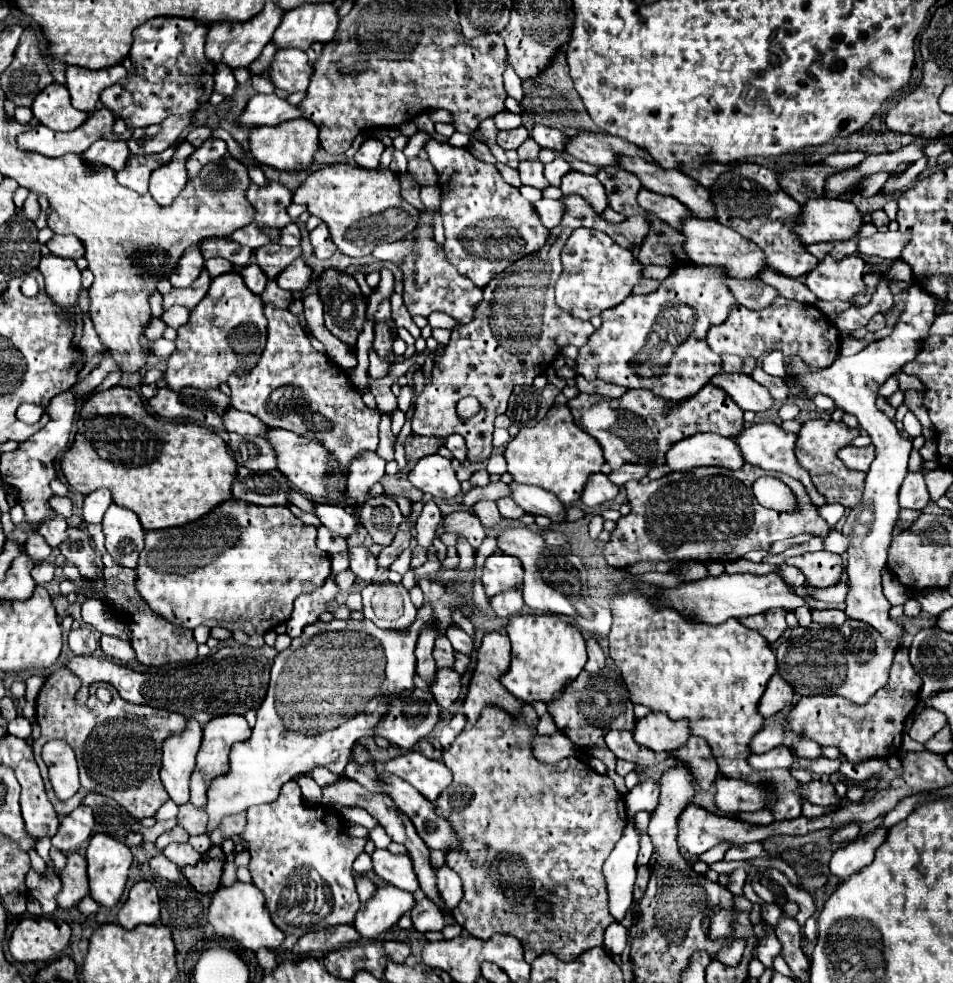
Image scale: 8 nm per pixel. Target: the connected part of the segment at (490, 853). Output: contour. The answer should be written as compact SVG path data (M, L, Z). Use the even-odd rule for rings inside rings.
M487 706L481 712L481 718L471 728L465 728L455 738L455 742L447 750L441 752L443 764L453 772L453 782L441 792L441 796L435 802L435 808L437 808L437 814L441 814L449 820L449 824L453 826L453 830L457 830L457 836L463 842L463 848L459 852L449 852L449 856L447 856L447 866L461 876L463 892L465 892L463 902L457 908L453 908L451 914L453 914L455 922L459 926L463 926L475 938L489 940L493 934L515 936L519 942L523 942L525 960L529 964L545 952L553 952L563 962L573 962L583 950L603 946L603 932L613 922L613 916L609 914L609 902L607 902L607 882L603 876L603 862L607 860L615 842L621 838L623 828L627 826L627 812L623 808L623 796L615 790L613 780L597 774L587 762L581 762L579 758L573 758L573 756L565 758L557 764L539 762L533 756L533 736L535 736L535 732L531 728L523 728L519 724L513 724L513 716L507 714L503 708ZM537 898L549 898L549 902L555 904L553 914L549 914L549 918L541 918L541 914L537 914L537 912L533 914L533 900L537 900Z

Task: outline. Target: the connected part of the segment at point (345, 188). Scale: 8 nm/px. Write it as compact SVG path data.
M331 164L315 170L307 176L307 180L293 192L293 202L305 204L311 216L317 216L321 222L327 224L333 244L339 252L347 256L369 256L375 246L385 242L395 242L405 238L417 226L417 208L405 202L399 194L399 178L391 170L363 170L355 164Z

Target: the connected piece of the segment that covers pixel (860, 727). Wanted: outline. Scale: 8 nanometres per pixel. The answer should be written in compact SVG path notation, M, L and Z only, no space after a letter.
M901 648L895 652L887 686L881 688L865 706L857 706L837 696L807 696L791 708L787 716L787 730L815 738L817 742L821 742L821 746L839 748L839 752L853 764L861 764L871 758L891 758L901 750L903 724L917 706L919 688L921 678L909 662L909 650Z

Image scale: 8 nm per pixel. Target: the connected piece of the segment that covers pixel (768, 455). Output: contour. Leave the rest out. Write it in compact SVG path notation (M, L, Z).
M763 422L763 424L751 424L747 428L741 430L741 434L735 436L735 444L741 448L741 454L745 458L745 462L749 464L755 464L755 466L761 466L763 470L767 472L781 472L781 474L787 474L795 480L799 480L809 498L813 500L813 504L825 504L825 498L821 498L821 494L817 492L817 488L813 486L809 474L799 466L795 454L793 454L793 442L795 442L795 434L789 434L789 432L783 432L777 424L773 422Z

